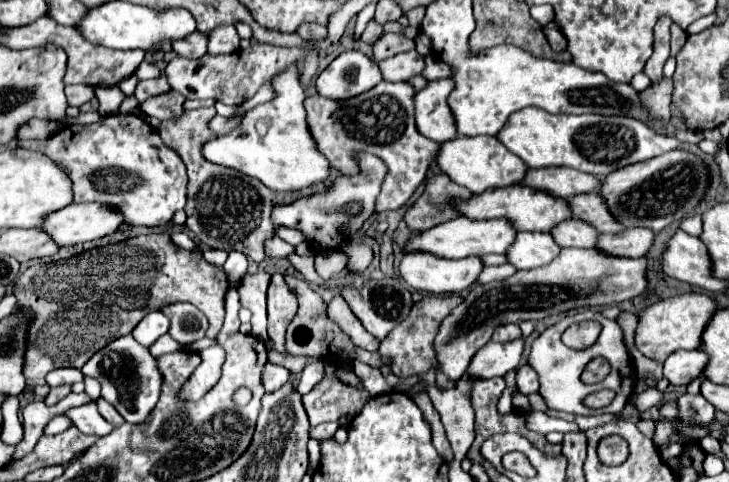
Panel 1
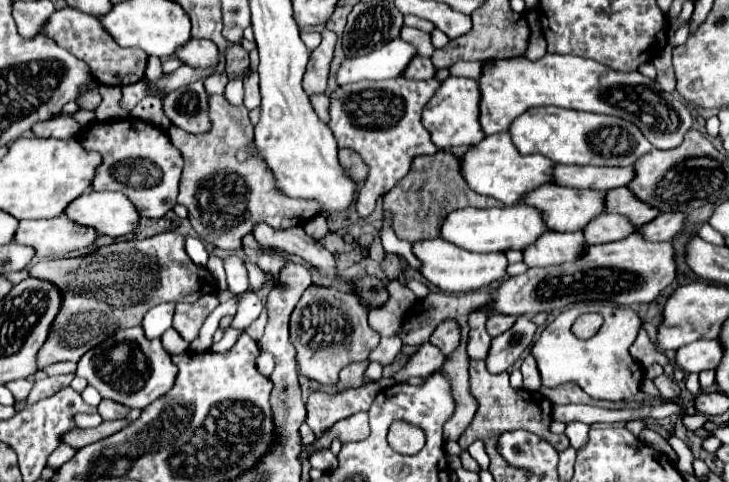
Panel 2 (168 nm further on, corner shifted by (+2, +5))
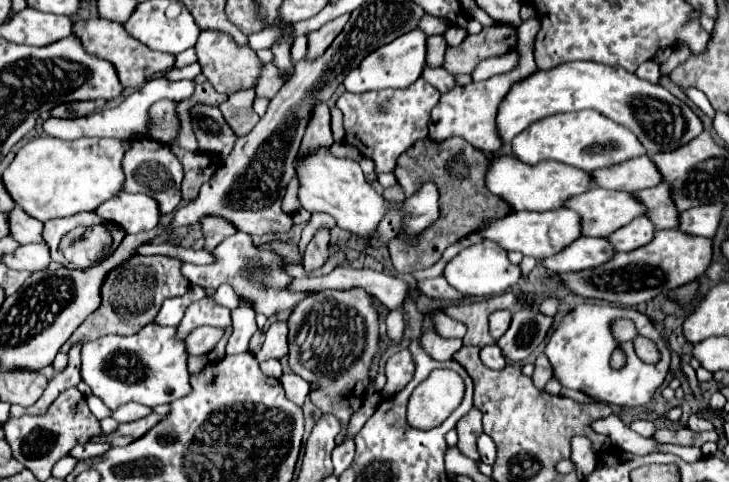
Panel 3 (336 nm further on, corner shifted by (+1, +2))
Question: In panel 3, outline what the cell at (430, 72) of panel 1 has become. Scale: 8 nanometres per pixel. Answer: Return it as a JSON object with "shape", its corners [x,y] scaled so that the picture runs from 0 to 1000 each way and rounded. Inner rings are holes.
{"shape":[[[698,108],[698,112],[690,112],[690,116],[682,116],[682,120],[668,120],[663,124],[652,149],[646,154],[649,166],[668,166],[674,158],[682,158],[682,154],[690,154],[690,149],[698,149],[709,137],[709,108]]]}

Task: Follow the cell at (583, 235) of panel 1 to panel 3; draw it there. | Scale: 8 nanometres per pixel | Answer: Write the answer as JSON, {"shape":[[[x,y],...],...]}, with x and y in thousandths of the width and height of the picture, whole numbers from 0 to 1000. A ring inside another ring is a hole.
{"shape":[[[877,448],[866,465],[841,481],[835,498],[849,523],[866,523],[871,515],[879,515],[882,506],[890,506],[896,490],[898,490],[898,469],[893,465],[893,456],[888,448]]]}

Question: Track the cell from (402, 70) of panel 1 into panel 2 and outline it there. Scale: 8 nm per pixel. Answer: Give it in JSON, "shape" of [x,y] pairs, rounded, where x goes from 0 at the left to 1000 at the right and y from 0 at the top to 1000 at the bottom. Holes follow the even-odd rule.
{"shape":[[[568,114],[568,127],[562,127],[562,139],[551,156],[557,164],[593,164],[595,151],[598,151],[598,139],[593,135],[590,118]]]}

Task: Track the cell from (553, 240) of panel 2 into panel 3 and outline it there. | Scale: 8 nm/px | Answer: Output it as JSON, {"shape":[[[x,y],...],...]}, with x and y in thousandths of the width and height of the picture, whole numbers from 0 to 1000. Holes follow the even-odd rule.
{"shape":[[[797,490],[783,506],[783,515],[770,519],[767,527],[745,539],[745,548],[759,564],[797,564],[805,556],[819,556],[844,531],[844,515],[833,494],[808,494]]]}

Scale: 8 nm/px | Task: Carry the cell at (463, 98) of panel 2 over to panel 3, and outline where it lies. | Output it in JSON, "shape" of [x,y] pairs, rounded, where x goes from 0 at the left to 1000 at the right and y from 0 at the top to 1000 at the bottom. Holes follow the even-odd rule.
{"shape":[[[726,37],[709,58],[712,129],[701,149],[676,158],[671,166],[663,166],[663,170],[646,170],[641,178],[627,178],[619,191],[608,195],[602,216],[591,232],[588,286],[597,290],[597,295],[605,295],[605,290],[619,286],[619,282],[632,282],[643,299],[649,299],[652,307],[657,307],[663,315],[684,315],[690,295],[687,295],[687,282],[684,282],[682,257],[679,257],[682,224],[684,224],[687,207],[695,199],[695,191],[701,187],[704,174],[709,174],[712,166],[720,166],[723,158],[728,158],[739,145],[737,133],[734,133],[734,120],[731,120],[731,87],[734,87],[737,66],[739,66],[739,41],[737,37]]]}

